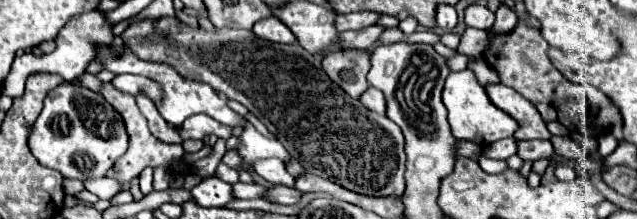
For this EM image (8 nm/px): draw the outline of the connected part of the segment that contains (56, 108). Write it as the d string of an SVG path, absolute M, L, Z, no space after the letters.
M65 81L47 93L43 111L31 125L29 147L41 165L59 171L67 179L87 181L105 177L115 159L127 151L127 133L123 133L119 113L99 93Z

